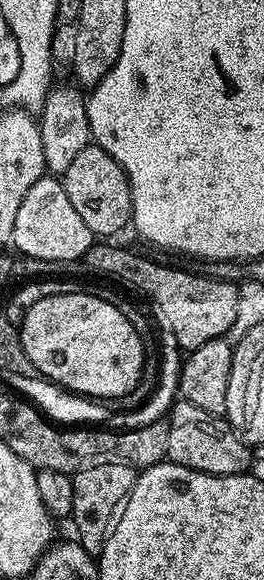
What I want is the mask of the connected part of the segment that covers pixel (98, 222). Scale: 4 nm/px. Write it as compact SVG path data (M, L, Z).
M91 142L80 150L80 154L70 163L68 170L61 173L64 194L72 201L72 206L80 213L80 219L92 230L96 238L114 238L122 227L131 223L132 194L126 171L101 146Z

